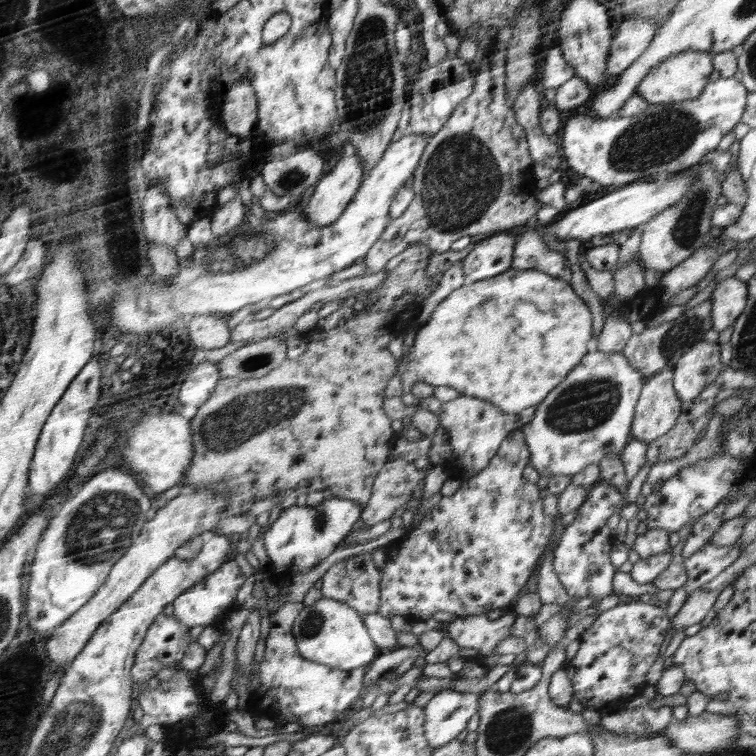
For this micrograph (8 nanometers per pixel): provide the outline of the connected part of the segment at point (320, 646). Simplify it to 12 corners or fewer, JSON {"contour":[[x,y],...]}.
{"contour":[[322,597],[293,622],[306,660],[352,671],[376,658],[364,617]]}

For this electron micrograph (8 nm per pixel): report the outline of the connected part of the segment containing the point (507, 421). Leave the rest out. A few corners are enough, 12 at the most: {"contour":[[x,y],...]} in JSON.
{"contour":[[460,395],[418,402],[444,427],[445,471],[463,482],[508,439],[511,414]]}

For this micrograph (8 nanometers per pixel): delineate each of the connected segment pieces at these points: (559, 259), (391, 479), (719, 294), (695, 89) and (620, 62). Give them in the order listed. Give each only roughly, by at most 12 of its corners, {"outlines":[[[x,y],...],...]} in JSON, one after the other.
{"outlines":[[[540,227],[516,237],[514,269],[567,277],[565,256],[550,250]],[[402,459],[378,472],[364,529],[392,519],[433,467]],[[720,281],[708,301],[716,332],[735,324],[747,306],[748,282]],[[686,51],[648,72],[637,94],[650,105],[698,99],[710,53]],[[625,20],[614,33],[606,76],[632,66],[653,43],[660,25]]]}

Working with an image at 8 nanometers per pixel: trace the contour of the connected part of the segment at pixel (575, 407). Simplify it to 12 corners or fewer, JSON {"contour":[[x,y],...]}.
{"contour":[[592,350],[519,428],[540,477],[632,439],[646,379]]}

